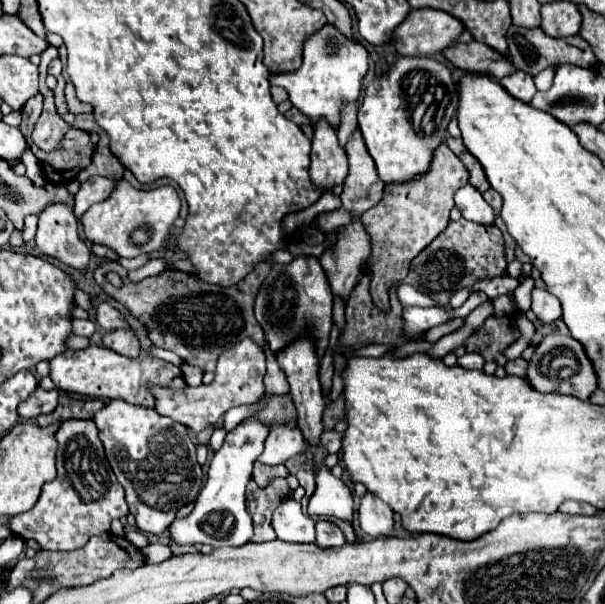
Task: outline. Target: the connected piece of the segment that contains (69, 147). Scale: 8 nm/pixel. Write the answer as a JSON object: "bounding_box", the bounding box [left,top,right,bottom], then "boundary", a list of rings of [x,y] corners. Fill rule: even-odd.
{"bounding_box":[20,109,96,183],"boundary":[[[66,109],[66,115],[70,119],[70,131],[66,133],[66,139],[60,145],[60,149],[56,149],[54,153],[46,153],[40,147],[32,145],[28,127],[20,125],[20,131],[26,135],[30,149],[42,163],[46,177],[52,183],[68,183],[70,177],[74,177],[80,169],[84,169],[90,163],[90,159],[96,151],[96,145],[90,141],[90,133],[74,127],[74,115],[68,109]]]}

